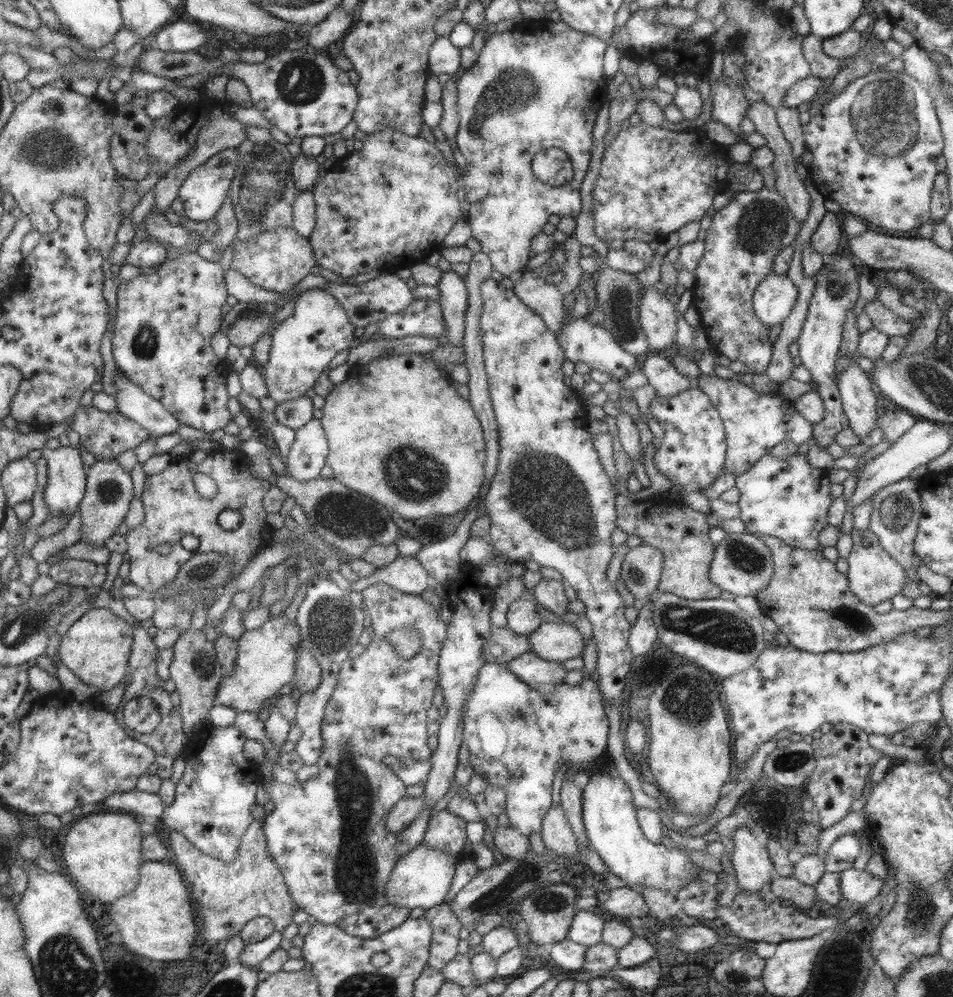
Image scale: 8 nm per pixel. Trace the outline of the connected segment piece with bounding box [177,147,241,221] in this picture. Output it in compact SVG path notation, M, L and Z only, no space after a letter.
M236 147L220 150L217 154L208 158L201 166L188 172L187 178L182 182L178 190L179 200L183 204L184 215L194 221L209 220L214 218L219 208L228 196L228 190L233 180L238 159Z

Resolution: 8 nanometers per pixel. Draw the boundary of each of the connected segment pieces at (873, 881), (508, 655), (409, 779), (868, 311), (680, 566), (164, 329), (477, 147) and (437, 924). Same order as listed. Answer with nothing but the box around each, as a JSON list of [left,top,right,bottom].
[[839,867,890,906],[482,626,530,663],[382,755,431,787],[862,299,914,337],[614,491,722,600],[111,251,231,433],[455,19,607,276],[423,903,461,971]]

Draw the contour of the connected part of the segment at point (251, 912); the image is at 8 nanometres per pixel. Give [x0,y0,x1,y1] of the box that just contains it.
[169,820,298,946]

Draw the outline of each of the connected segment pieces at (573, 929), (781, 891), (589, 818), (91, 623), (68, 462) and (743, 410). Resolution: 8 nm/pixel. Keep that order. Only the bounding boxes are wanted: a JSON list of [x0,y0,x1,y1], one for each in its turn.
[[566,910,604,948],[767,875,818,912],[582,770,701,896],[57,606,133,692],[40,444,87,518],[696,375,812,477]]

